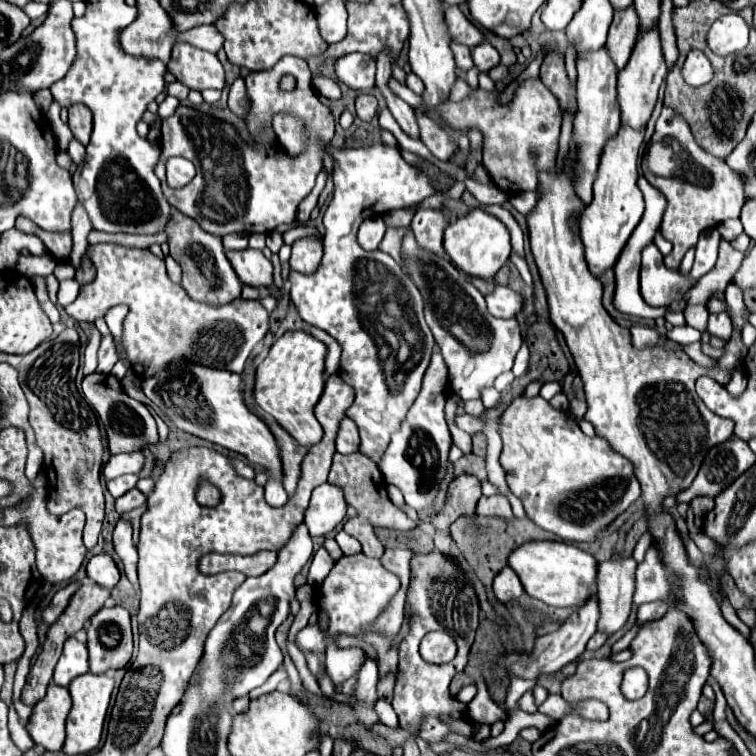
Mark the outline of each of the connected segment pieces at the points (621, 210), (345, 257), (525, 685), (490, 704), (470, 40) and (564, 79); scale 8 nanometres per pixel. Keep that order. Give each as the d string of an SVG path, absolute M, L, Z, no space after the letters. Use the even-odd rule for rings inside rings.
M619 126L617 134L605 144L597 178L593 184L593 200L591 204L581 212L579 226L581 226L581 240L585 244L585 258L587 266L593 276L603 274L605 268L613 268L617 262L617 256L621 254L621 248L629 240L631 232L639 224L643 216L643 196L637 188L637 158L639 149L645 136L643 130L633 130L629 126Z
M385 144L333 148L331 158L333 158L331 178L335 184L335 192L323 216L323 224L327 228L327 234L323 236L325 254L315 274L311 276L299 272L289 274L289 282L291 282L289 294L293 304L297 306L299 316L307 324L327 332L325 334L321 330L309 330L311 336L315 336L327 346L325 376L335 374L339 344L341 344L343 356L341 356L339 376L349 386L355 388L355 402L347 408L345 416L351 418L359 428L361 434L359 452L379 464L391 434L397 432L407 410L413 406L419 396L423 374L429 366L429 356L433 354L435 340L423 320L423 300L415 284L389 254L379 250L367 252L359 248L355 240L355 232L365 218L423 202L425 198L433 196L439 190L439 186L427 172L411 168L403 160L397 148ZM393 308L399 310L395 312ZM385 314L395 316L395 320L399 322L399 332L405 338L409 346L409 356L413 360L411 374L405 376L403 388L399 392L391 392L387 386L383 364L379 358L379 348L371 334L373 330L377 330L373 326L373 320L381 322L381 316Z
M513 678L511 686L509 686L509 696L507 696L507 704L509 710L518 708L518 700L528 690L533 689L537 680L523 680L520 678Z
M477 682L477 696L471 700L471 704L467 706L469 708L469 718L471 720L475 720L475 722L479 722L479 724L495 724L497 720L499 722L507 722L507 718L509 718L509 714L503 710L503 708L499 708L491 698L489 698L489 694L487 694L487 688L485 688L485 684L483 682Z
M447 6L445 8L445 22L449 28L449 36L457 44L465 44L473 48L475 44L483 42L483 34L479 28L465 18L465 14L459 10L459 6Z
M547 52L541 64L541 80L543 84L557 96L561 112L577 114L577 100L575 100L575 86L567 76L565 60L561 52Z

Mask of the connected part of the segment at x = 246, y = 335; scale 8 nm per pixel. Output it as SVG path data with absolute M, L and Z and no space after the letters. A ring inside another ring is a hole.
M97 244L97 246L89 246L89 256L93 258L97 266L97 278L95 282L81 288L79 298L73 304L69 304L65 312L77 322L85 322L85 320L93 322L97 318L103 318L109 308L117 304L127 304L129 312L123 320L123 346L131 362L131 368L141 380L147 380L155 376L157 372L161 372L163 368L167 368L177 356L183 356L191 364L201 364L201 366L241 374L253 348L269 330L269 314L261 306L259 300L237 298L223 306L209 306L209 304L191 300L179 284L173 284L167 278L165 262L153 256L149 248L131 248L131 246L121 246L121 244Z

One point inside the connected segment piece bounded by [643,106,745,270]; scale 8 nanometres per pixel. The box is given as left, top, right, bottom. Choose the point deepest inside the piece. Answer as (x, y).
(710, 193)

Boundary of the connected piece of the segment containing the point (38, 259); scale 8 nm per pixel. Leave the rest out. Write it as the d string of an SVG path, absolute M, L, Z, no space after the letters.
M45 254L45 256L21 256L19 258L19 272L21 274L27 274L27 276L33 276L33 274L41 274L41 276L49 276L53 274L53 268L57 266L57 262Z

